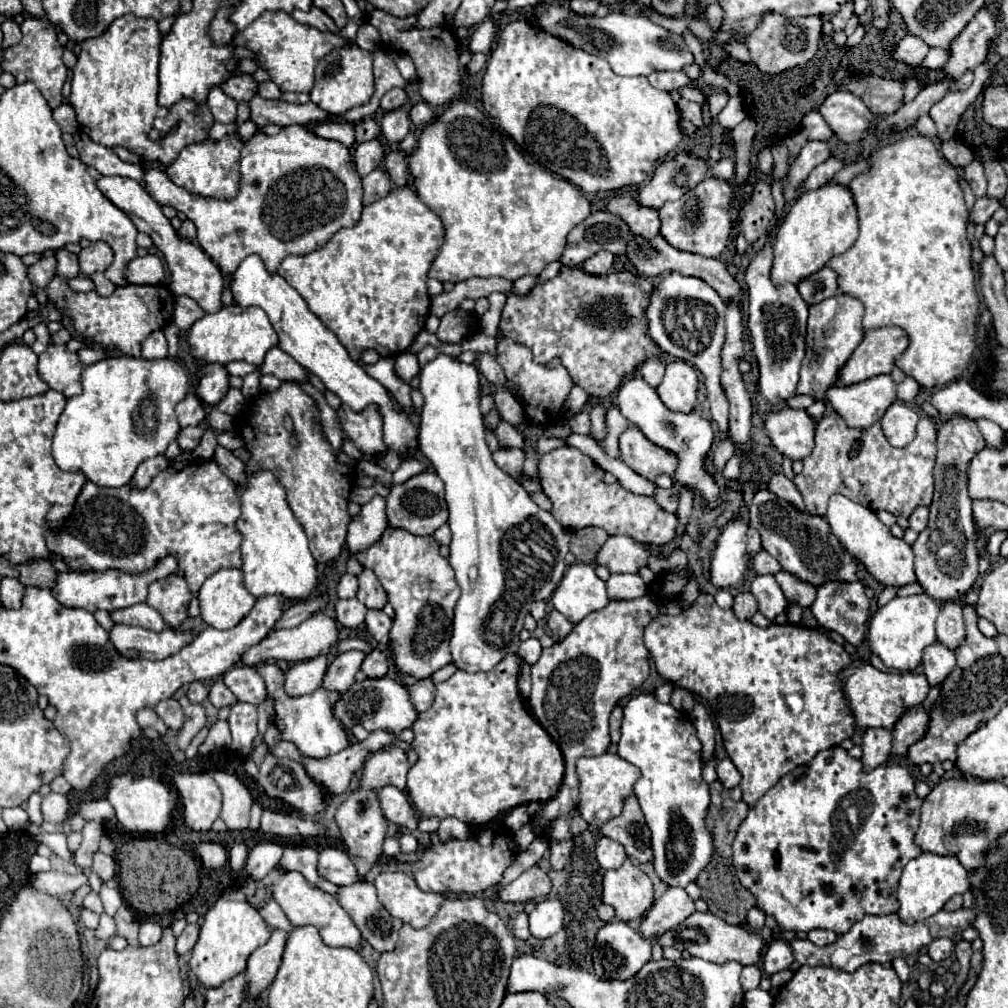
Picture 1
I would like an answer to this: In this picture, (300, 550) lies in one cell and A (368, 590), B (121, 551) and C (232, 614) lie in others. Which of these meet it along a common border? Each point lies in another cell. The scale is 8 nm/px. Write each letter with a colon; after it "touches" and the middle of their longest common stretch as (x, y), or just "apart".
A: apart
B: touches (237, 527)
C: touches (245, 586)

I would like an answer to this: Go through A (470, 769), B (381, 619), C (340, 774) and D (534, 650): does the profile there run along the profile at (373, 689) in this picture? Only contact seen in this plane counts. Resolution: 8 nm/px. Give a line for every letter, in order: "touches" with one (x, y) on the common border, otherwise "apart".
A: touches (415, 720)
B: apart
C: touches (386, 730)
D: apart

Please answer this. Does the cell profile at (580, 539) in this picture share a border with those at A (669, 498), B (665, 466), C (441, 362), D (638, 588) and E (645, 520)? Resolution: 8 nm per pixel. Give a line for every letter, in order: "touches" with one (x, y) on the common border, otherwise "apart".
A: apart
B: apart
C: touches (569, 541)
D: apart
E: touches (592, 525)

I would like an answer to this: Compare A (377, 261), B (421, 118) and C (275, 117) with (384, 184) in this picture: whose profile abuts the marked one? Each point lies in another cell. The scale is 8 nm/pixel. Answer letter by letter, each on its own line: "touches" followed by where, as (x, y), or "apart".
A: touches (379, 199)
B: apart
C: apart

